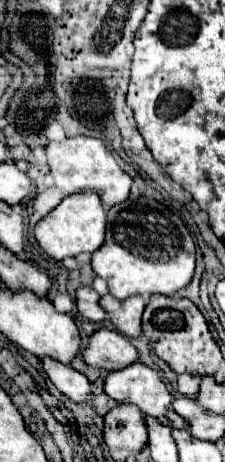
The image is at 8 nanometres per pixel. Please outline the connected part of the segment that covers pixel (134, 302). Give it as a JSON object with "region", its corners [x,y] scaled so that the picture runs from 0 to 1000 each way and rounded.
{"region":[[[471,636],[444,645],[444,662],[471,671],[489,697],[560,727],[613,732],[631,723],[622,710],[622,688],[640,675],[640,645],[631,641],[587,641],[560,649],[524,649],[498,636]]]}

